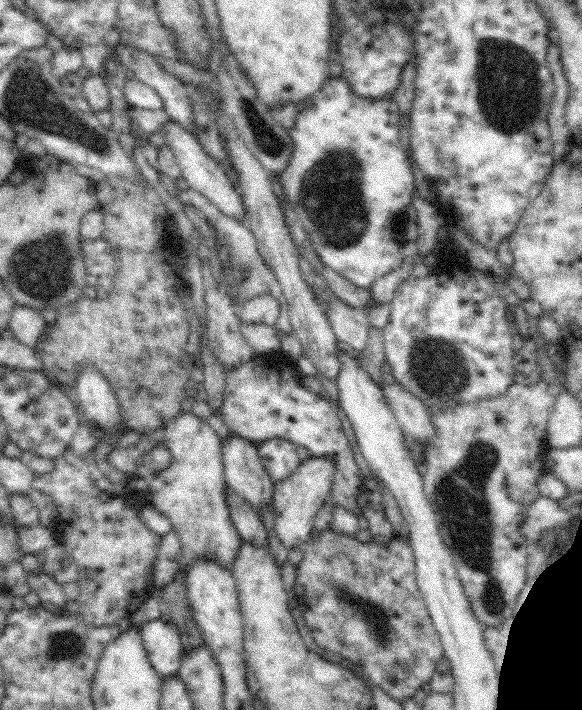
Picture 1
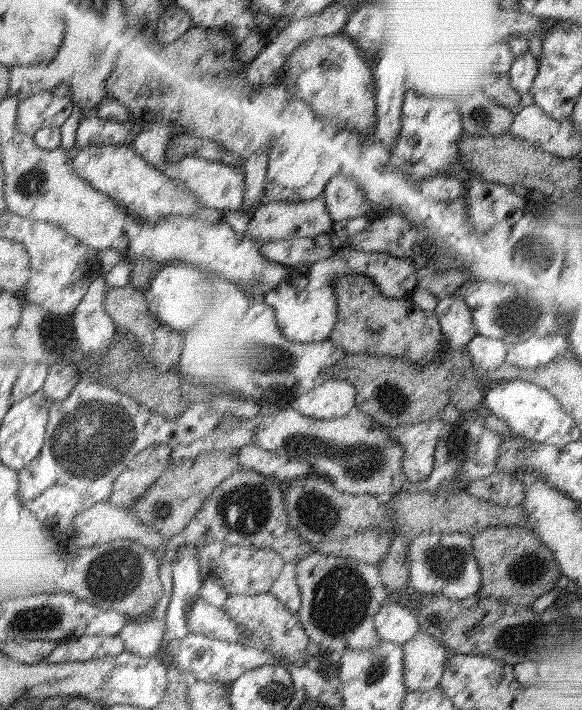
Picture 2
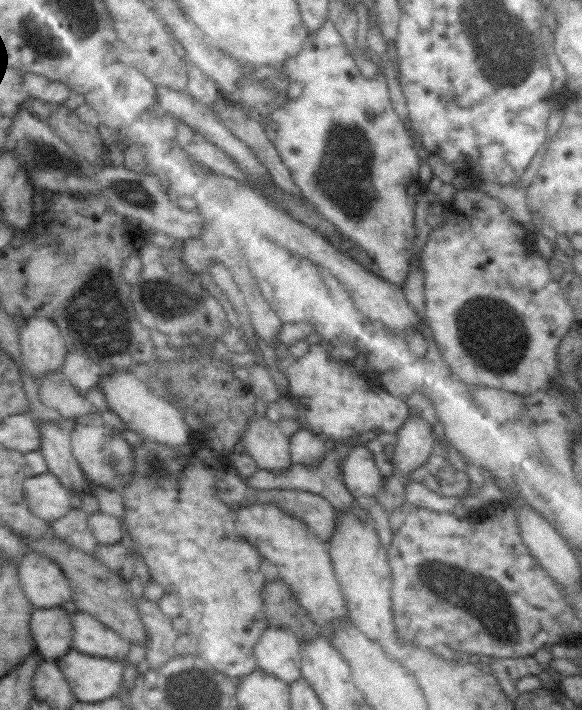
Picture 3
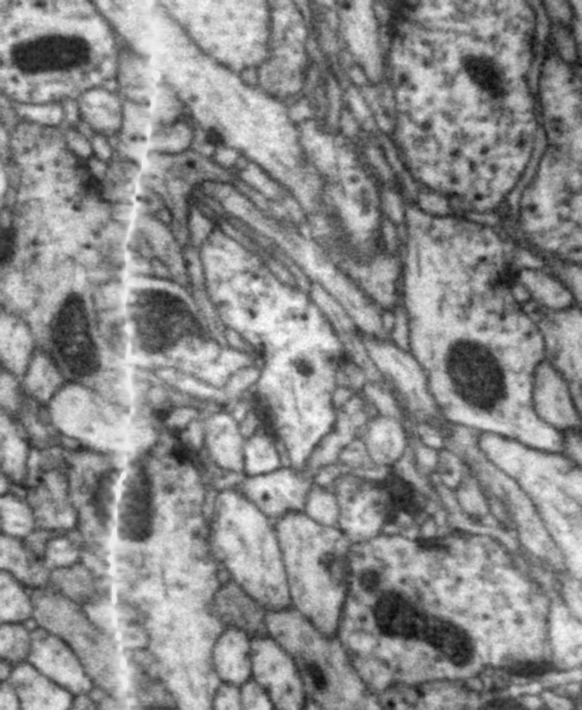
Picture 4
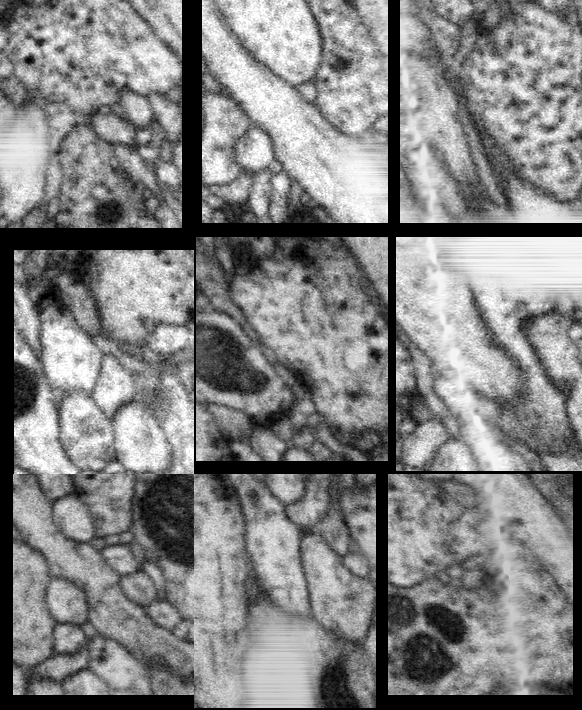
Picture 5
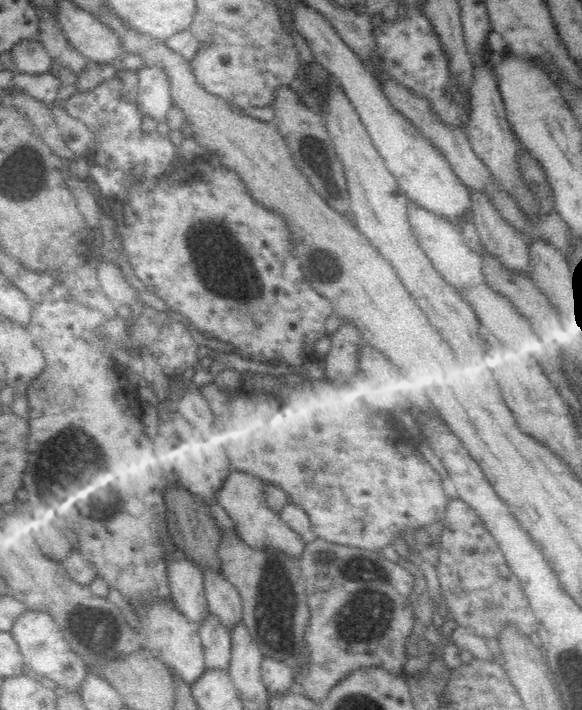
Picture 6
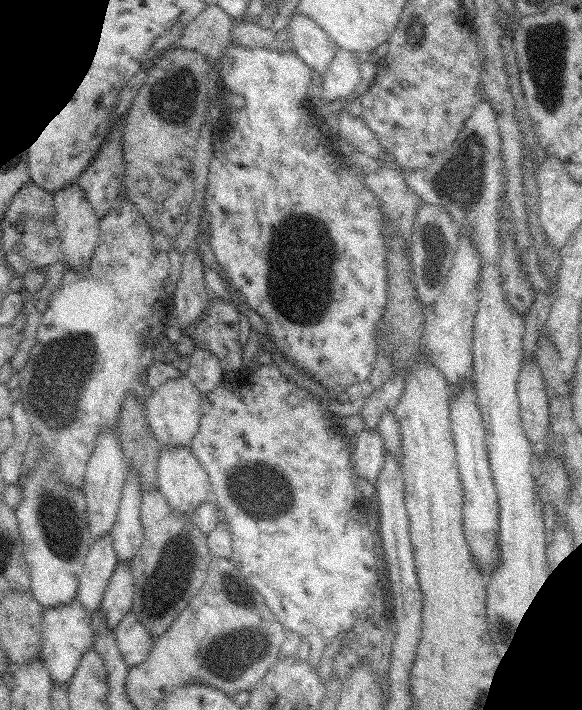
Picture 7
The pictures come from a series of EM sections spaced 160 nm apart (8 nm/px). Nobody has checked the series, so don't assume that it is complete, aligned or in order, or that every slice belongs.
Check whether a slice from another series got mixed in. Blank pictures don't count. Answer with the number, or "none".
2

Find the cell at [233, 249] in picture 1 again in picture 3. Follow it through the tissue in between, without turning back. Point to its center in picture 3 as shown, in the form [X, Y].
[140, 199]

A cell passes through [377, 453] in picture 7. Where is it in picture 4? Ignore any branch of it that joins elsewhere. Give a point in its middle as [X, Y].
[385, 438]

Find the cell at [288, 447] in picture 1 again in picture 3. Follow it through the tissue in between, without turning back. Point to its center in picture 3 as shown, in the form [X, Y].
[362, 477]

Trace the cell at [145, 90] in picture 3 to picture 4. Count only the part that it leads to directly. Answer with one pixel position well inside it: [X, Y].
[100, 109]

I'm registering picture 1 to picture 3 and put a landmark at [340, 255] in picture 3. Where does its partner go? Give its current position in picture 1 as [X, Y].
[307, 266]

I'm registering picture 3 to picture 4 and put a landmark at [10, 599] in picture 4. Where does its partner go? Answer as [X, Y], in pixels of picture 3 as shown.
[49, 577]

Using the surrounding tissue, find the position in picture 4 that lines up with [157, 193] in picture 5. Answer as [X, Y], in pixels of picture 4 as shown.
[112, 178]

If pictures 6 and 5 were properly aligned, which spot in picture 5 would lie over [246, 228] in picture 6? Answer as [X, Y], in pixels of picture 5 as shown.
[344, 271]

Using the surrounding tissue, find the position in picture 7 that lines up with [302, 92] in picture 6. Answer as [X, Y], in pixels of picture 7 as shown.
[455, 168]

